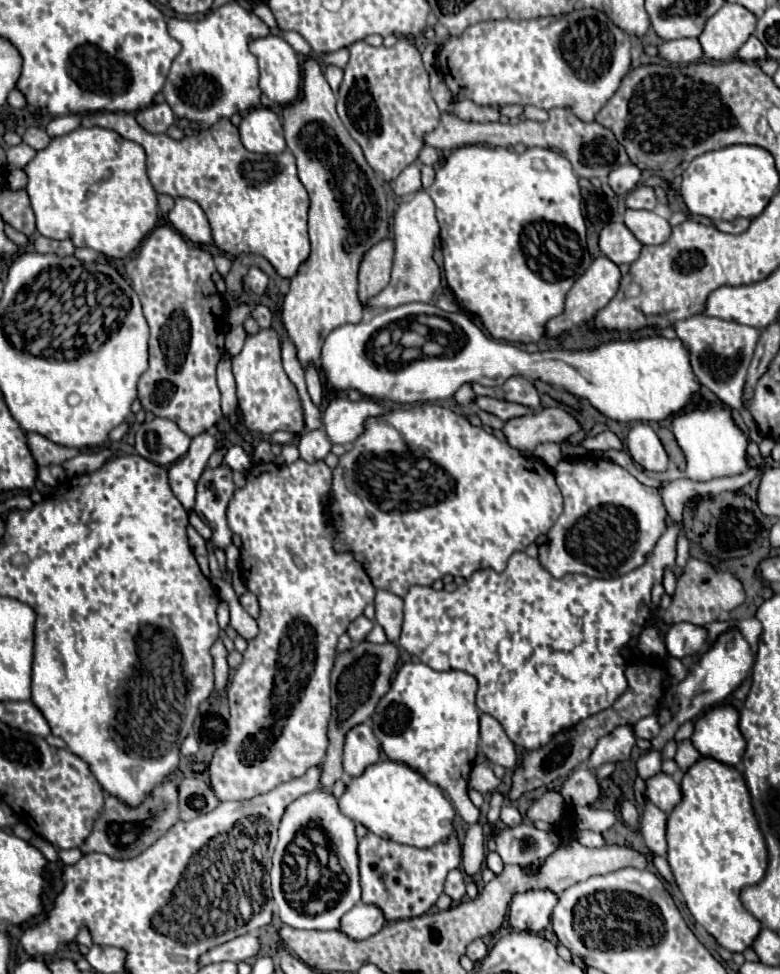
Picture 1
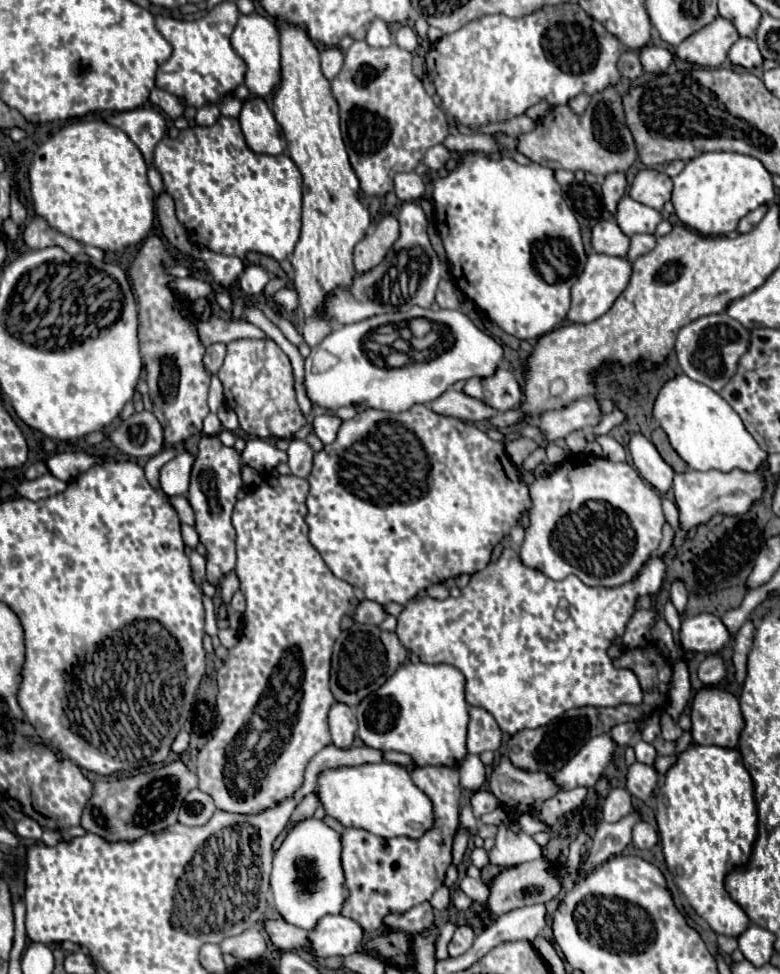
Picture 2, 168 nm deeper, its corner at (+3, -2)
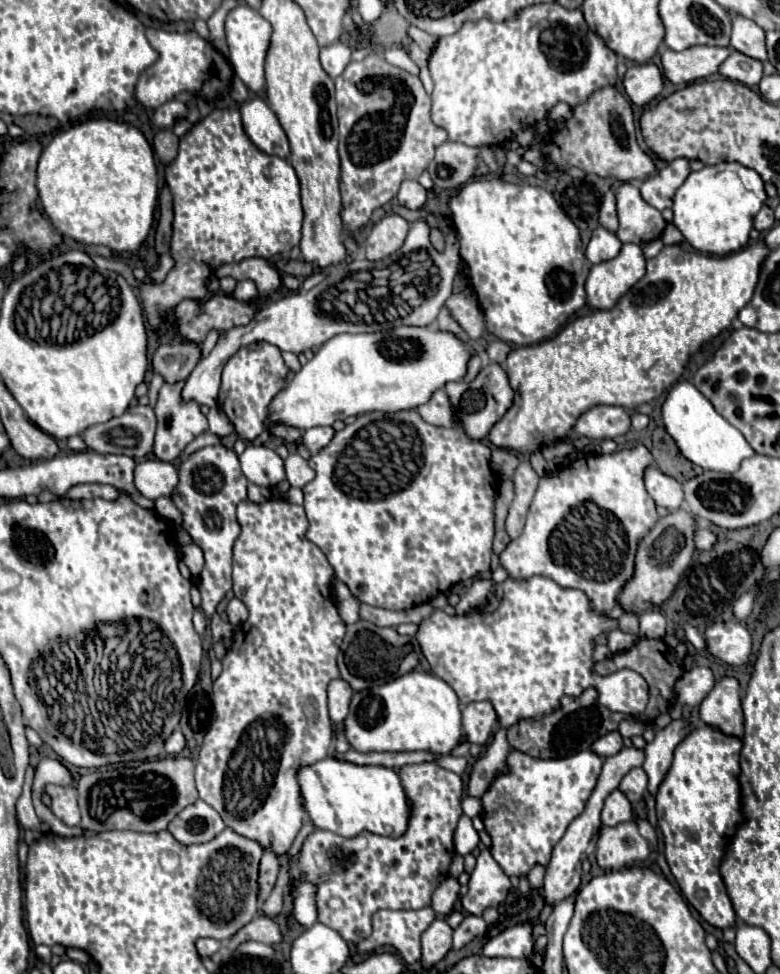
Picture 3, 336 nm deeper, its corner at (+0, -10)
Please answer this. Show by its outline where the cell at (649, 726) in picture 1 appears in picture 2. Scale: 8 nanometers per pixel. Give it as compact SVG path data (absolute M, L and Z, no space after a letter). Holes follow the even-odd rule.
M627 722L627 724L617 724L615 728L611 728L611 738L615 744L619 746L627 746L631 742L631 738L637 732L637 724L635 722Z

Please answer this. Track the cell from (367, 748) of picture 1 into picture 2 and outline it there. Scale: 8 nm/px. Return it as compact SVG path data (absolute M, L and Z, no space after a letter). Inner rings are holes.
M335 702L329 710L327 720L329 720L333 744L339 746L339 748L349 748L353 738L355 738L355 732L357 732L353 708L343 704L343 702Z

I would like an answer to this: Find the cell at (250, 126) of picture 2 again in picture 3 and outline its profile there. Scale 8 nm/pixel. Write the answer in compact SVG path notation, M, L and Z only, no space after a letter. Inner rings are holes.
M252 98L252 100L242 102L240 114L242 114L246 136L252 140L252 144L260 152L288 160L290 156L288 138L276 114L270 110L270 106L262 98Z

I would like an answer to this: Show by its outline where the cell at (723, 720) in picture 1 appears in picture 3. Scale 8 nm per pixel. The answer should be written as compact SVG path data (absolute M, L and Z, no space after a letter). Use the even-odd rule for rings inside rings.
M722 678L716 682L712 692L700 704L700 718L706 726L712 726L726 736L744 736L740 686L736 678Z

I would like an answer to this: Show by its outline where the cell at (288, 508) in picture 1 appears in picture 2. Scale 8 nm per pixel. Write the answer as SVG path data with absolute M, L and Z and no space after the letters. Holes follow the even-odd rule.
M265 476L263 482L245 494L245 498L237 500L235 510L233 510L233 528L237 530L237 566L235 566L235 574L241 582L239 590L243 592L245 600L247 600L247 610L243 612L243 626L239 628L239 642L229 648L227 658L223 660L223 666L217 670L217 701L216 711L219 720L216 722L215 728L209 732L209 740L205 746L199 750L197 754L197 776L199 776L199 790L209 794L215 802L215 806L219 810L225 812L233 812L233 814L257 814L257 812L265 812L273 806L277 806L279 802L291 798L301 786L303 786L303 774L305 768L309 764L309 760L331 742L331 734L327 728L327 712L331 708L331 704L335 702L331 688L329 688L329 674L331 674L331 650L333 644L341 632L341 618L345 614L353 614L355 608L359 606L359 602L365 598L363 592L351 584L347 584L345 580L339 580L331 574L331 570L327 568L327 564L323 562L323 558L319 556L319 552L313 548L313 544L309 542L309 528L305 524L305 514L307 514L307 506L305 506L305 498L309 492L309 484L305 478L297 478L297 476L279 476L279 478L271 478Z

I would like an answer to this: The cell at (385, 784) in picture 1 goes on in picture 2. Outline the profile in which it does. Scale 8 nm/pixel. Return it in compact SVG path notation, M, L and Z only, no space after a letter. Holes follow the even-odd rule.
M379 762L329 768L319 772L315 792L325 812L343 826L363 828L381 838L419 838L433 826L431 800L419 788L415 788L409 772L399 764Z

